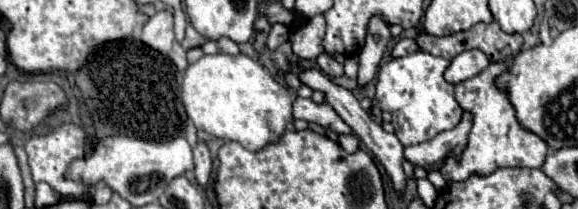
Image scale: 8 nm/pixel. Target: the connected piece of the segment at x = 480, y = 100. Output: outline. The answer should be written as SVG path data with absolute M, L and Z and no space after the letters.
M512 58L492 62L478 76L456 84L456 102L462 110L472 114L472 130L468 134L468 144L464 152L460 152L460 156L448 156L448 160L442 164L440 172L446 180L460 182L466 180L470 174L490 174L502 166L540 168L544 164L544 158L550 152L548 144L544 144L544 140L540 140L540 136L536 136L534 132L520 128L520 122L516 120L516 110L508 100L508 92L496 88L496 76L500 76L500 72L508 68L508 64L512 64Z

